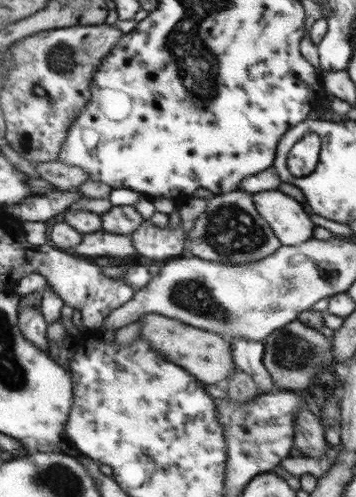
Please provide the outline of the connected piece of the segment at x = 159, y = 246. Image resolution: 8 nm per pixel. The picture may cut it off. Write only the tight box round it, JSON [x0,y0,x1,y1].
[130,220,188,259]

